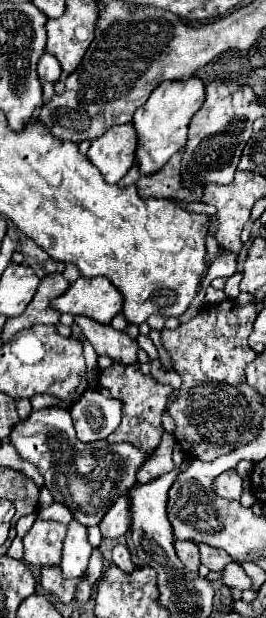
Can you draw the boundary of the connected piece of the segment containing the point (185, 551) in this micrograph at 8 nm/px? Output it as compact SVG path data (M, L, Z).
M175 541L175 551L187 571L199 569L199 549L191 541Z

